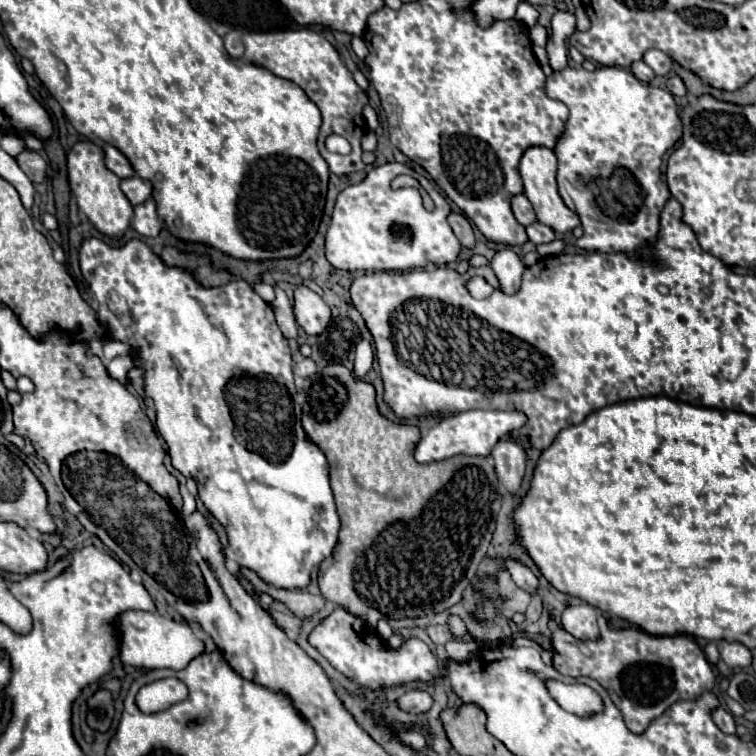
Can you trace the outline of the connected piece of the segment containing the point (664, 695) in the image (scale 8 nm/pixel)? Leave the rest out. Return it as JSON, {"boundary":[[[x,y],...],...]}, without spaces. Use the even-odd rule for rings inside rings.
{"boundary":[[[553,618],[547,622],[553,644],[553,666],[567,676],[595,678],[609,690],[613,704],[625,718],[631,732],[641,734],[649,722],[661,716],[677,700],[693,700],[715,686],[715,674],[701,648],[687,636],[653,636],[645,630],[611,630],[599,618],[601,636],[595,642],[573,638]]]}

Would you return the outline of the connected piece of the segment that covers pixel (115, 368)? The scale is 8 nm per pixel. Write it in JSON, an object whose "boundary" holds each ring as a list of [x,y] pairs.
{"boundary":[[[117,356],[113,360],[105,360],[105,368],[111,378],[123,380],[127,376],[127,370],[133,368],[133,360],[131,360],[131,356]]]}

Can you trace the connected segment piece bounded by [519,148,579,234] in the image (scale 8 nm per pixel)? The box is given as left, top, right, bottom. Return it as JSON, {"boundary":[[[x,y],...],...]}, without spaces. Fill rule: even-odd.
{"boundary":[[[529,148],[529,152],[525,152],[525,156],[521,158],[521,166],[519,166],[521,178],[523,178],[523,186],[525,186],[525,196],[529,198],[529,202],[533,204],[533,210],[537,214],[537,220],[549,228],[553,228],[555,232],[571,232],[573,228],[579,226],[579,216],[575,212],[571,212],[565,202],[561,200],[559,192],[557,192],[557,182],[555,182],[555,172],[557,172],[557,158],[553,154],[553,150],[549,148]]]}

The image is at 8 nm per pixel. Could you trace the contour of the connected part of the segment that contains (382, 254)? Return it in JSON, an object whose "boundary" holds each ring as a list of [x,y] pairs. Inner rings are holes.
{"boundary":[[[399,162],[375,166],[363,182],[347,186],[337,196],[331,224],[325,236],[327,260],[335,268],[347,272],[405,272],[413,268],[423,268],[427,264],[441,266],[455,262],[461,252],[461,244],[447,222],[449,214],[451,206],[437,190],[433,190],[431,182],[425,176]],[[399,174],[409,174],[421,182],[421,186],[429,192],[429,196],[435,202],[433,212],[427,212],[423,208],[421,196],[415,188],[391,190],[389,184]]]}

